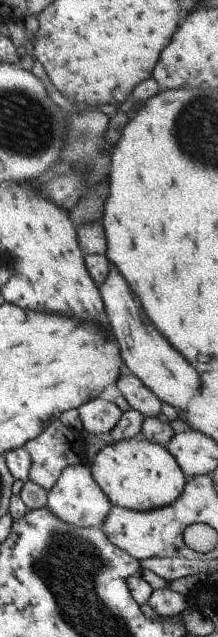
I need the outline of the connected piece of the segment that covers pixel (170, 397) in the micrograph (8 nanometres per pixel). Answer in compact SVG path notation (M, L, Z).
M109 268L105 282L98 286L98 293L103 302L103 310L109 322L109 328L119 344L119 352L124 369L134 374L162 402L182 411L187 401L199 390L198 372L147 322L141 312L139 300L131 294L127 282L115 268Z

